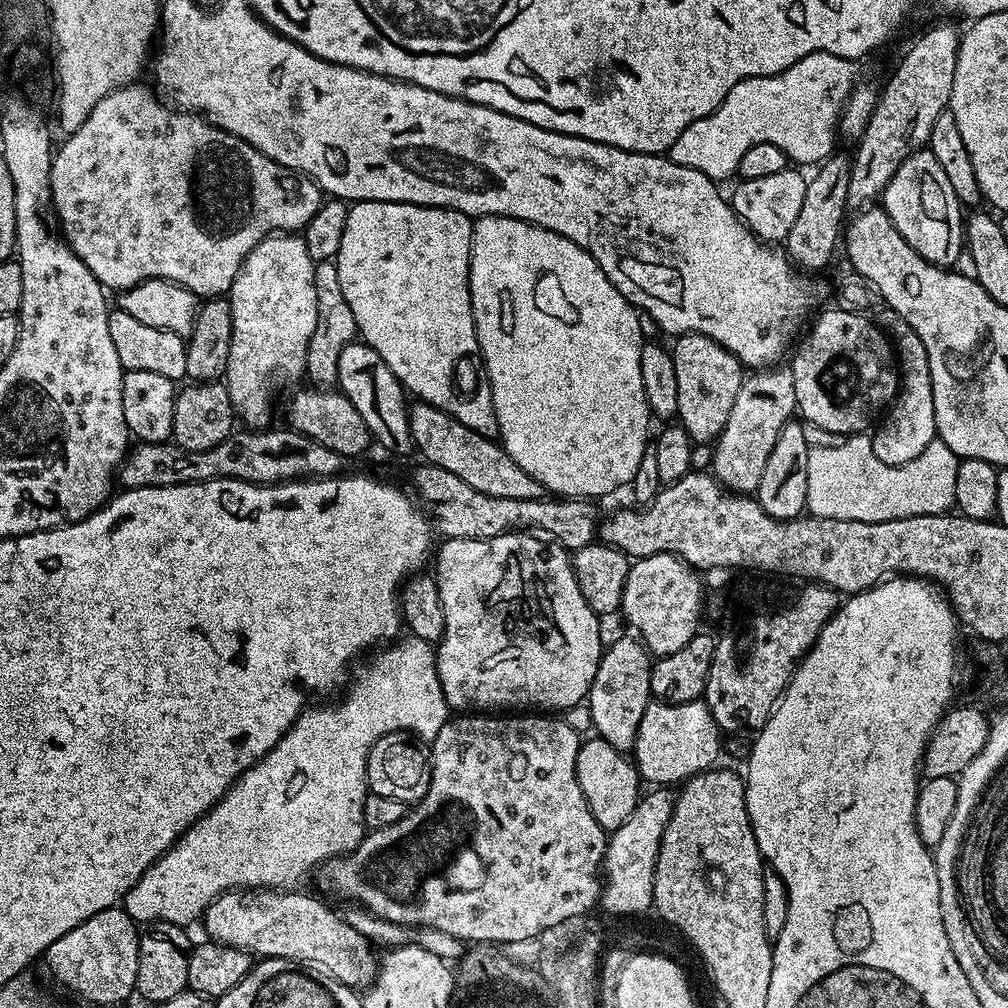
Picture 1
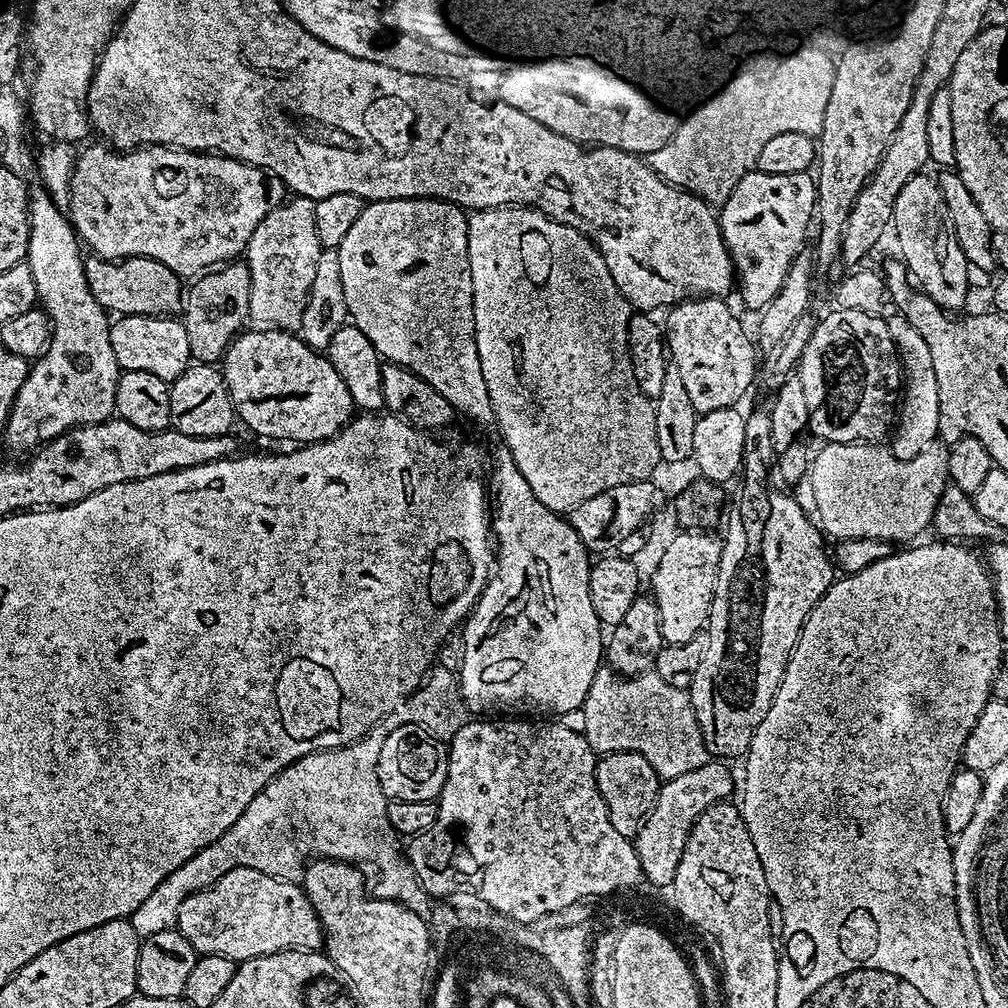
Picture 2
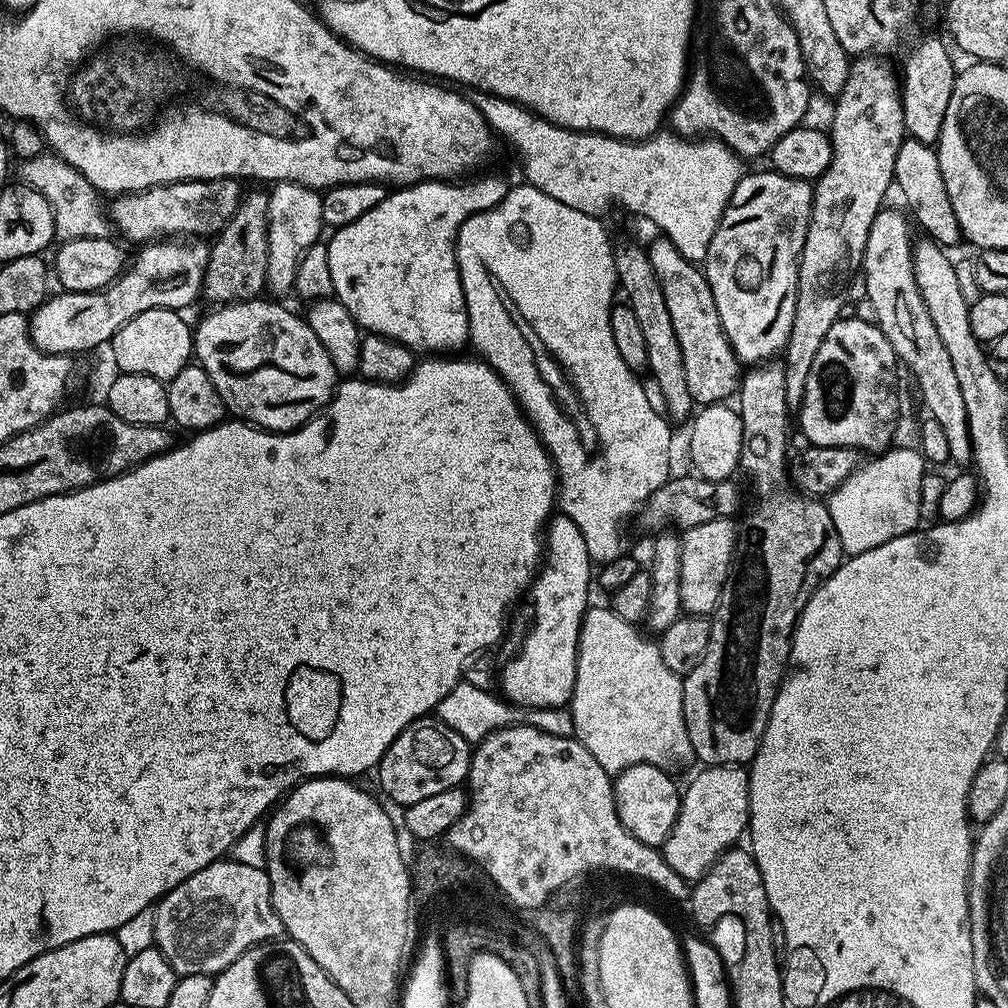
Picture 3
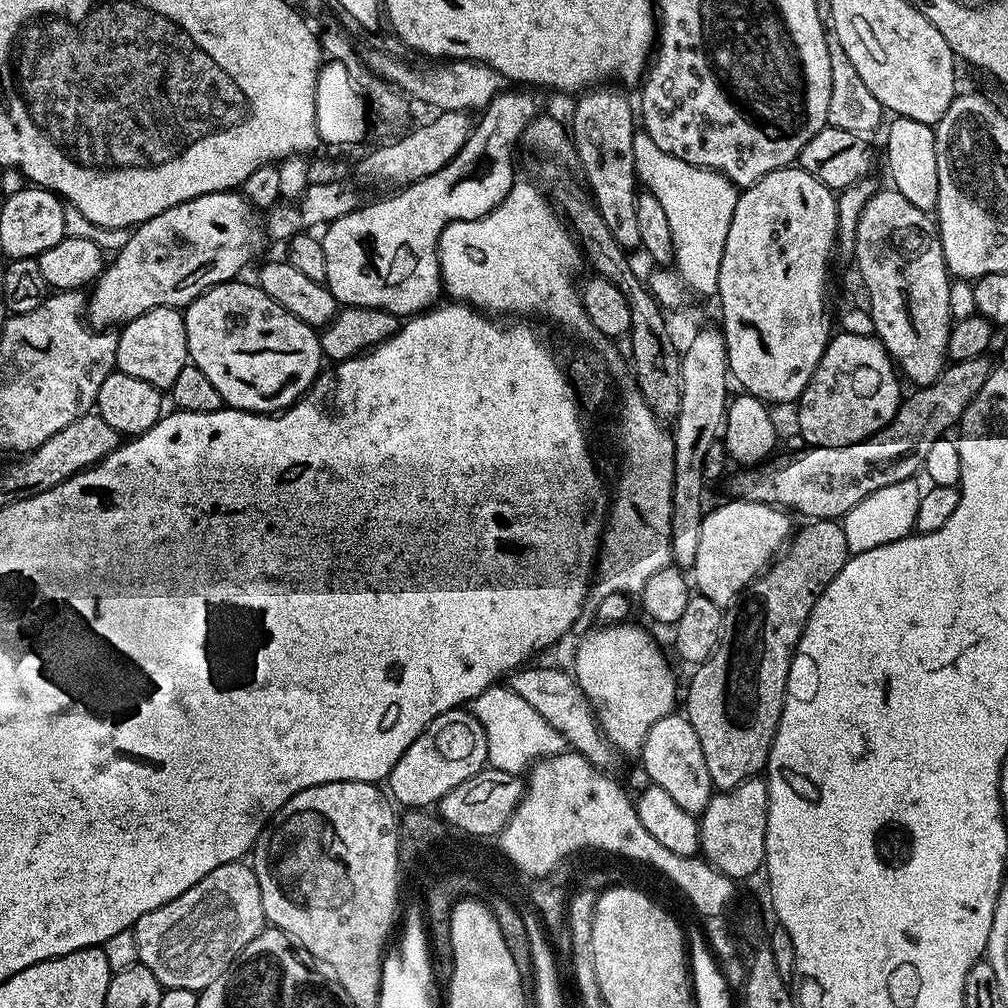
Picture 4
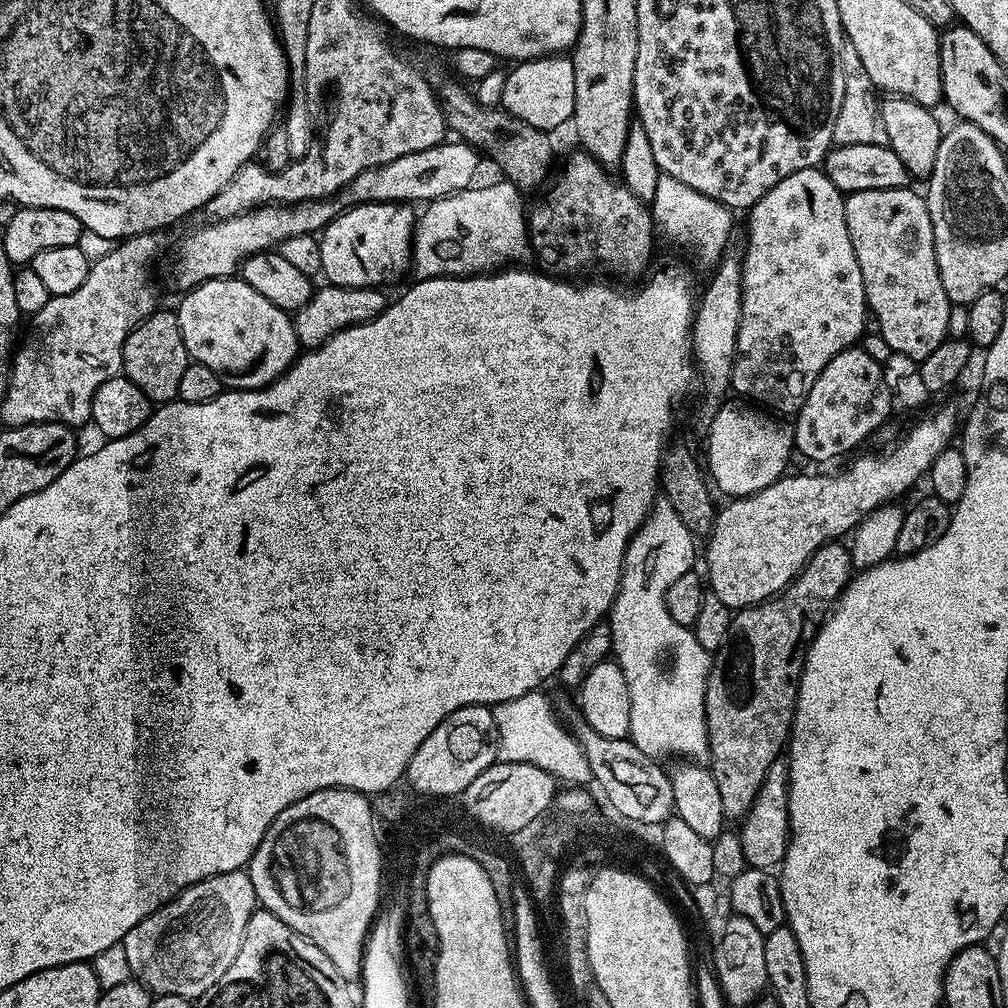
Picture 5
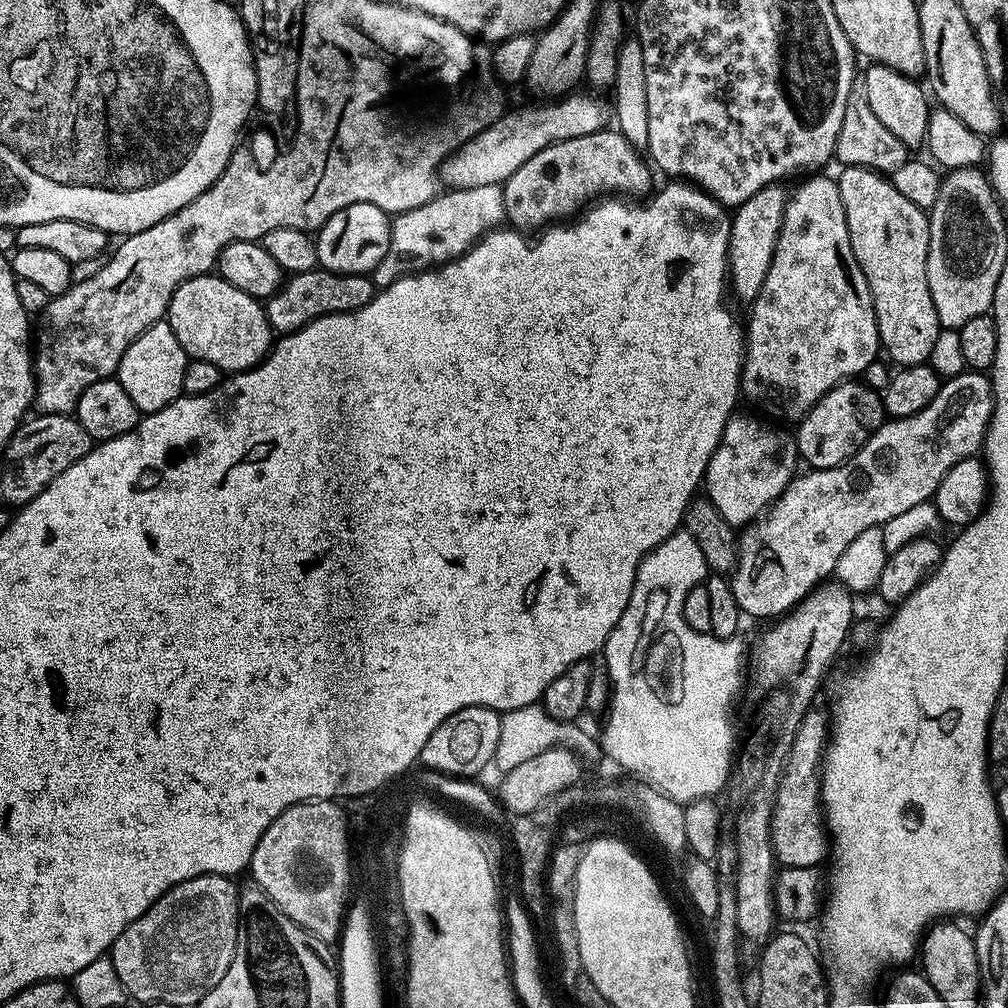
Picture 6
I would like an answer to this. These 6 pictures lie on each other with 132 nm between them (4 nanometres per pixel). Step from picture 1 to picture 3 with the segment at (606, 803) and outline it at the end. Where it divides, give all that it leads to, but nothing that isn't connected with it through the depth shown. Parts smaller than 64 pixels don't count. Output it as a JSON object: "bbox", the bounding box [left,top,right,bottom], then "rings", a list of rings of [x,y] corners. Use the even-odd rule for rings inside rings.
{"bbox":[612,763,682,845],"rings":[[[647,763],[632,765],[615,777],[612,793],[616,799],[618,818],[628,833],[644,844],[663,845],[678,818],[682,792],[679,787],[676,789],[670,777],[667,771]]]}

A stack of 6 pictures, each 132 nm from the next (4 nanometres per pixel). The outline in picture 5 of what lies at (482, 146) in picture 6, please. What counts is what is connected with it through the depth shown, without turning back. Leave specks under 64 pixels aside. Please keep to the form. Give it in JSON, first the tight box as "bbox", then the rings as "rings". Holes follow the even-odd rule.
{"bbox":[172,142,481,290],"rings":[[[441,142],[430,146],[430,150],[418,150],[418,154],[406,154],[402,158],[394,158],[394,162],[386,162],[386,166],[378,166],[358,174],[354,182],[349,184],[338,198],[326,200],[304,200],[300,204],[264,204],[261,208],[251,208],[249,212],[238,214],[229,220],[212,220],[201,228],[185,234],[180,245],[176,248],[176,261],[172,264],[172,276],[180,290],[196,288],[205,284],[207,280],[222,280],[233,275],[232,272],[241,267],[246,258],[250,258],[259,252],[275,249],[286,238],[294,238],[297,234],[316,234],[328,227],[331,220],[336,219],[341,212],[358,204],[383,204],[385,202],[413,202],[412,200],[424,200],[431,202],[440,200],[443,196],[449,196],[455,192],[461,192],[464,188],[473,187],[476,176],[476,167],[479,166],[481,157],[477,149],[471,144],[455,142],[448,144]]]}

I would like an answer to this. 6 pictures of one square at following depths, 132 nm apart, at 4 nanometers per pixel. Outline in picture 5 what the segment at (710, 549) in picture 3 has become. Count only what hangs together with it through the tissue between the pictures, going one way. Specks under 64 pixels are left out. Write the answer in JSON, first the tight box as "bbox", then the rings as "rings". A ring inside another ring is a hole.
{"bbox":[706,404,957,610],"rings":[[[944,404],[941,408],[934,409],[929,416],[922,417],[889,452],[880,452],[877,456],[864,456],[861,460],[854,461],[845,472],[840,472],[837,476],[785,474],[770,486],[763,488],[761,492],[754,493],[753,496],[729,499],[728,505],[717,511],[712,531],[706,536],[707,587],[733,610],[750,608],[763,600],[779,596],[823,544],[844,538],[840,536],[847,537],[876,508],[889,502],[899,501],[899,496],[906,495],[918,480],[923,481],[931,470],[931,464],[945,448],[953,443],[957,432],[956,408],[952,404]]]}

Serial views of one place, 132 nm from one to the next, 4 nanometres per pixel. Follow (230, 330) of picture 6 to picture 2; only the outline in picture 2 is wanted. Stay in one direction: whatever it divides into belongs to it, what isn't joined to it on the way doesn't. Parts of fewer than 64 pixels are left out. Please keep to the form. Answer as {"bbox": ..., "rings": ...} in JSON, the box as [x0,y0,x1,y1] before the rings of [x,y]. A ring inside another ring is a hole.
{"bbox":[222,326,354,446],"rings":[[[267,326],[257,329],[257,332],[241,331],[226,350],[222,361],[224,381],[228,383],[239,423],[244,423],[250,431],[260,436],[269,436],[272,440],[296,440],[292,442],[300,446],[337,436],[354,419],[354,401],[346,382],[338,370],[334,370],[327,355],[310,347],[291,331]]]}

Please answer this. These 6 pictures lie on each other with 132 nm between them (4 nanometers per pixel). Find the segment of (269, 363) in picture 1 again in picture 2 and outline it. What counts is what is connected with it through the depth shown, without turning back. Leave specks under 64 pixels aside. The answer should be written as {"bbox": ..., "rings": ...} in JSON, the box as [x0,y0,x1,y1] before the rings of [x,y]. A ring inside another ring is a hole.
{"bbox":[246,195,322,330],"rings":[[[293,195],[292,200],[285,204],[277,203],[258,222],[258,230],[254,230],[252,237],[248,239],[246,249],[246,263],[250,270],[250,310],[249,317],[253,321],[269,328],[281,330],[299,329],[304,311],[308,305],[308,295],[314,282],[314,266],[318,262],[318,254],[322,251],[318,242],[318,230],[314,226],[314,206],[315,200],[309,196]]]}

